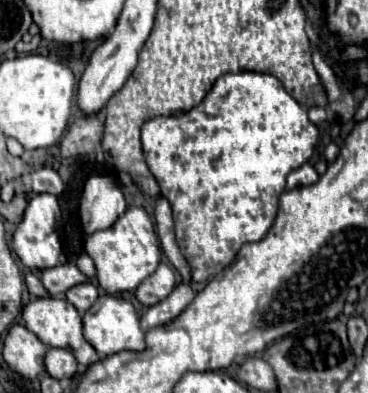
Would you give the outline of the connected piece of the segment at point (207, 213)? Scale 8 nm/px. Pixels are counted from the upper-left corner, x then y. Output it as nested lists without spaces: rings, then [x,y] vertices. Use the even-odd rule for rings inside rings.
[[[236,72],[236,74],[224,74],[220,76],[212,90],[206,94],[206,98],[194,106],[192,110],[180,114],[180,116],[158,116],[148,120],[142,126],[142,146],[144,146],[144,156],[146,156],[146,164],[150,168],[150,172],[154,174],[154,178],[160,184],[160,192],[164,198],[170,200],[172,204],[172,212],[174,212],[174,224],[176,224],[176,242],[180,246],[180,252],[184,254],[186,262],[190,264],[192,270],[192,280],[194,282],[206,282],[212,276],[216,276],[220,270],[224,270],[238,254],[240,246],[246,242],[258,242],[266,236],[266,232],[270,230],[274,218],[276,218],[276,210],[278,210],[278,196],[284,192],[286,188],[286,176],[300,168],[302,164],[306,164],[314,152],[314,144],[318,140],[318,130],[316,126],[308,120],[306,108],[302,108],[282,86],[282,82],[272,76],[272,74],[260,74],[260,72]]]

